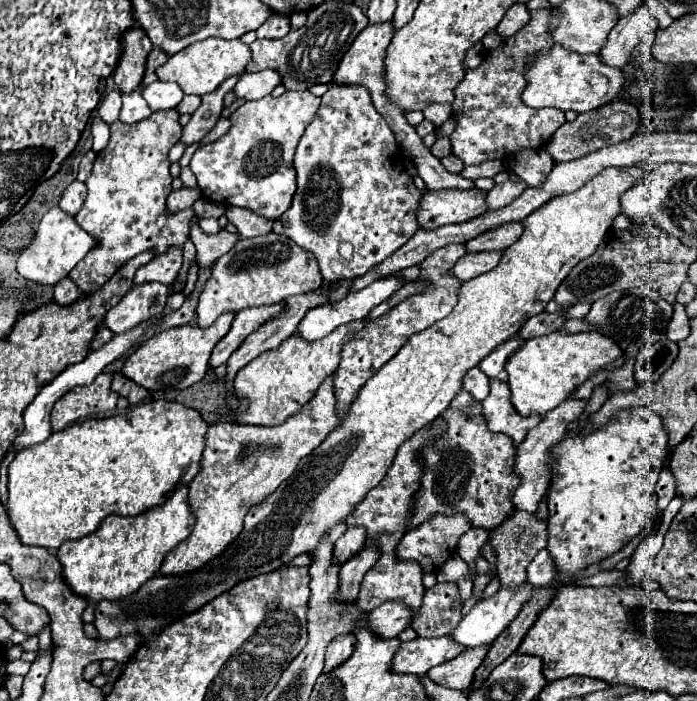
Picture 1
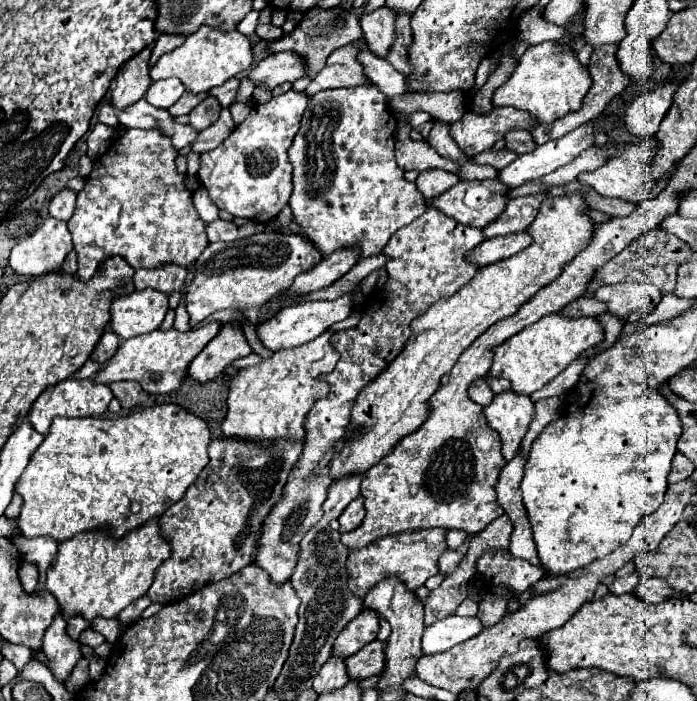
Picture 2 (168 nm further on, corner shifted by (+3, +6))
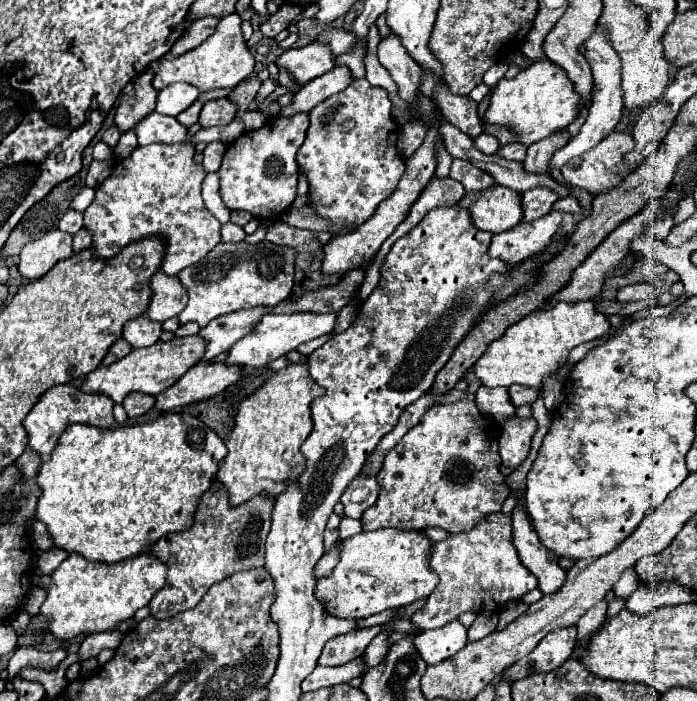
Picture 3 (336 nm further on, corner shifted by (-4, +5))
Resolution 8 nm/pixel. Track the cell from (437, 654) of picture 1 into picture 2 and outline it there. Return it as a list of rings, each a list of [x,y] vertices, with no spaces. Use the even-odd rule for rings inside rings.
[[[373,640],[371,644],[365,644],[359,652],[349,656],[345,660],[349,680],[361,680],[361,678],[377,676],[381,672],[381,666],[385,666],[383,648],[385,648],[385,642]]]

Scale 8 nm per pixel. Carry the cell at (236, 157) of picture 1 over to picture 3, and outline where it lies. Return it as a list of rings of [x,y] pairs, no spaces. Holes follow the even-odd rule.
[[[296,113],[292,117],[278,115],[268,119],[256,131],[246,131],[232,145],[226,147],[222,165],[218,169],[220,177],[220,197],[228,209],[242,209],[254,217],[278,219],[296,199],[298,183],[298,163],[296,151],[306,139],[308,115]]]

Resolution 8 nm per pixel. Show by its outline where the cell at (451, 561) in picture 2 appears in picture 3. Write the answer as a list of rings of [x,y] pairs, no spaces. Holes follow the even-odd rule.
[[[502,513],[486,517],[468,533],[452,533],[446,541],[434,543],[430,567],[440,575],[440,583],[430,593],[424,607],[410,617],[422,631],[446,625],[464,611],[494,611],[496,605],[522,599],[536,587],[536,577],[520,563],[512,545],[512,521]]]

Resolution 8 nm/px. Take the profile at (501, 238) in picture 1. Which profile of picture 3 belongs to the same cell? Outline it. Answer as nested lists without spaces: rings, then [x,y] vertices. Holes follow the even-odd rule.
[[[536,187],[536,189],[530,189],[522,195],[522,211],[524,211],[524,219],[526,223],[534,221],[534,219],[540,219],[544,215],[550,213],[552,205],[556,203],[558,195],[546,187]]]

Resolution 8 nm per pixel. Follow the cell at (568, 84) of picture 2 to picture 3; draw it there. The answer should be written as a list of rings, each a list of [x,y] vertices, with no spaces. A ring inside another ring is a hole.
[[[550,59],[532,61],[524,71],[520,71],[514,79],[500,79],[492,97],[490,107],[486,111],[488,125],[504,125],[512,133],[518,135],[516,141],[524,145],[532,145],[558,129],[566,129],[576,117],[580,109],[580,93],[576,93],[570,77],[560,69],[560,65]]]

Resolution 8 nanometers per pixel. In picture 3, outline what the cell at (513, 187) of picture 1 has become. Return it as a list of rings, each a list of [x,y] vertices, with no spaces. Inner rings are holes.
[[[596,29],[592,33],[592,37],[586,41],[586,59],[592,67],[592,75],[594,75],[594,91],[592,91],[592,107],[588,111],[586,123],[582,125],[580,133],[570,139],[564,147],[560,147],[556,153],[552,153],[550,163],[548,163],[548,171],[550,169],[562,169],[572,157],[580,157],[582,153],[590,151],[596,143],[602,141],[602,137],[610,135],[616,127],[616,123],[620,121],[622,115],[622,89],[620,89],[620,59],[618,53],[612,49],[612,45],[608,43],[608,37],[602,29]]]

